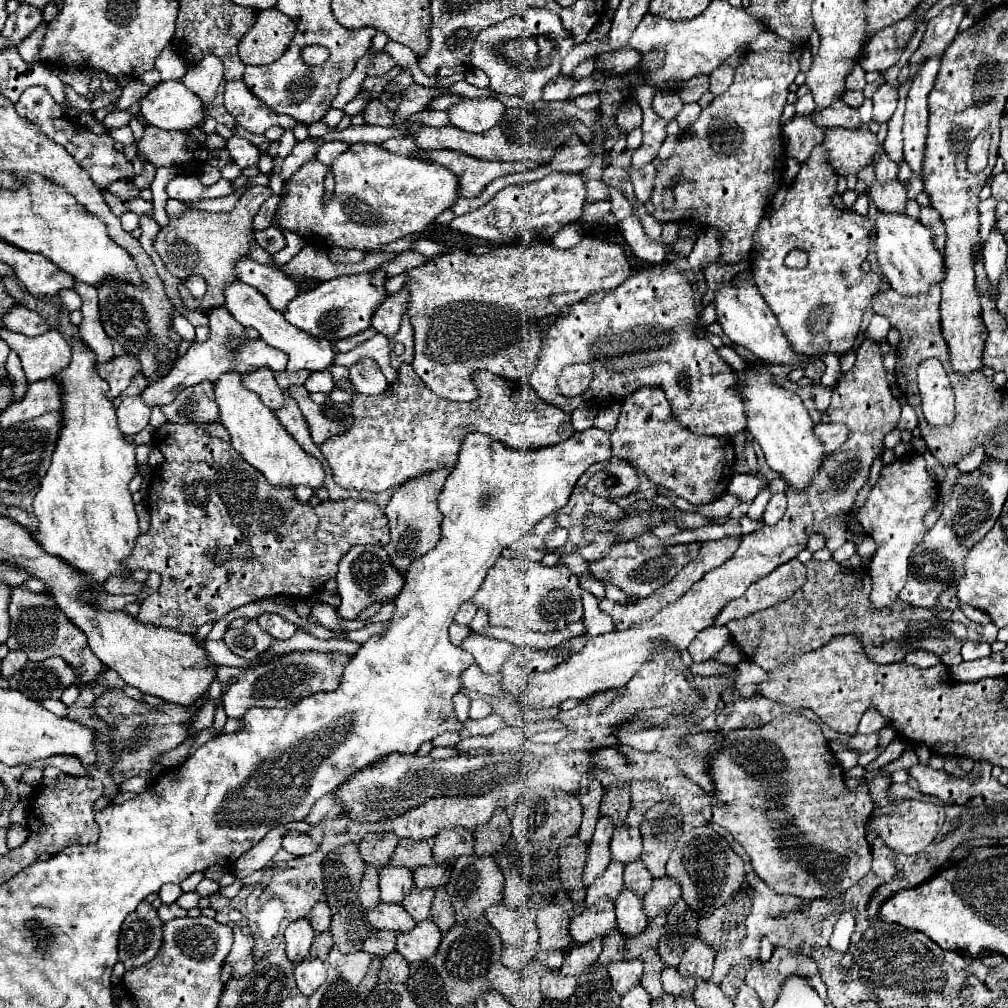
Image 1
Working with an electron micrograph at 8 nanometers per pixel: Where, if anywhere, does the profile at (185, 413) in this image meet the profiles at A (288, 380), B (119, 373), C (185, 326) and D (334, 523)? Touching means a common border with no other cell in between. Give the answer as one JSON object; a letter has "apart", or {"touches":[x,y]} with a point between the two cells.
{"A":"apart","B":"apart","C":"apart","D":{"touches":[193,422]}}

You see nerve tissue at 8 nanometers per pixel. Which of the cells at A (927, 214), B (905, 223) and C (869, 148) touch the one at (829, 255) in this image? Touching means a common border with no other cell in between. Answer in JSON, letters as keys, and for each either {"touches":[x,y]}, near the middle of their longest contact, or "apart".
{"A":"apart","B":{"touches":[875,236]},"C":{"touches":[830,160]}}

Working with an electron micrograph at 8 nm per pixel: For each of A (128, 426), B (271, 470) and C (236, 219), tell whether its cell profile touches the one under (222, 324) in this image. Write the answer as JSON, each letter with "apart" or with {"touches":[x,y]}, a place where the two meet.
{"A":{"touches":[145,401]},"B":{"touches":[227,371]},"C":{"touches":[215,307]}}

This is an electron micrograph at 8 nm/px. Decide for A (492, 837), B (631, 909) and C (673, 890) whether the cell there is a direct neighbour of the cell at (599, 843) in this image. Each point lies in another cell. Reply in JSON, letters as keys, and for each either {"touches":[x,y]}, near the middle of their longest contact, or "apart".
{"A":"apart","B":"apart","C":"apart"}

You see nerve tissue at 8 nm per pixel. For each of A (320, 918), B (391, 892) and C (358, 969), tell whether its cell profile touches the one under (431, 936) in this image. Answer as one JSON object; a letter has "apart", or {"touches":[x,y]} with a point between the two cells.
{"A":"apart","B":"apart","C":"apart"}

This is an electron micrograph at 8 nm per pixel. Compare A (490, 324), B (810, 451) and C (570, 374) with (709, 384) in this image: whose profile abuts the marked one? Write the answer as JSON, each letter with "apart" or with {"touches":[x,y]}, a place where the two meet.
{"A":{"touches":[539,355]},"B":{"touches":[743,405]},"C":{"touches":[580,394]}}

